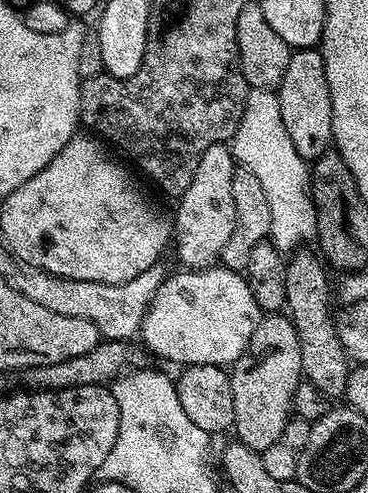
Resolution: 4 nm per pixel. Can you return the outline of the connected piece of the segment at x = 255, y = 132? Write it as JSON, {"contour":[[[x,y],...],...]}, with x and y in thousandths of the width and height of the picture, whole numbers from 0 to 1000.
{"contour":[[[674,181],[655,252],[622,294],[647,335],[688,349],[688,357],[709,365],[709,381],[720,381],[736,424],[734,485],[761,511],[813,503],[799,499],[818,497],[823,481],[856,475],[856,416],[845,404],[837,331],[807,316],[796,284],[785,284],[785,268],[774,268],[750,185]]]}

